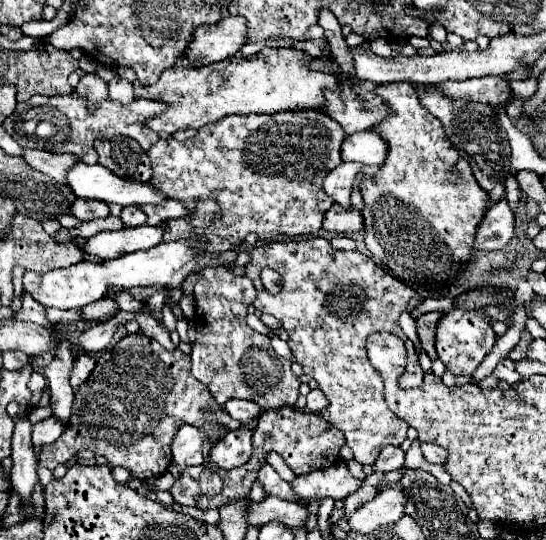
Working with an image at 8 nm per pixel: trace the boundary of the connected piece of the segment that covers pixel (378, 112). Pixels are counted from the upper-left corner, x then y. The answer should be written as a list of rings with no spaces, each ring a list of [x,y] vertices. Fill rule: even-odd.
[[[341,81],[341,93],[325,91],[325,113],[331,115],[343,127],[345,135],[369,129],[389,115],[389,105],[385,105],[383,99],[375,93],[377,87],[381,85],[361,81],[351,89],[347,81]],[[361,99],[367,103],[361,105]]]

